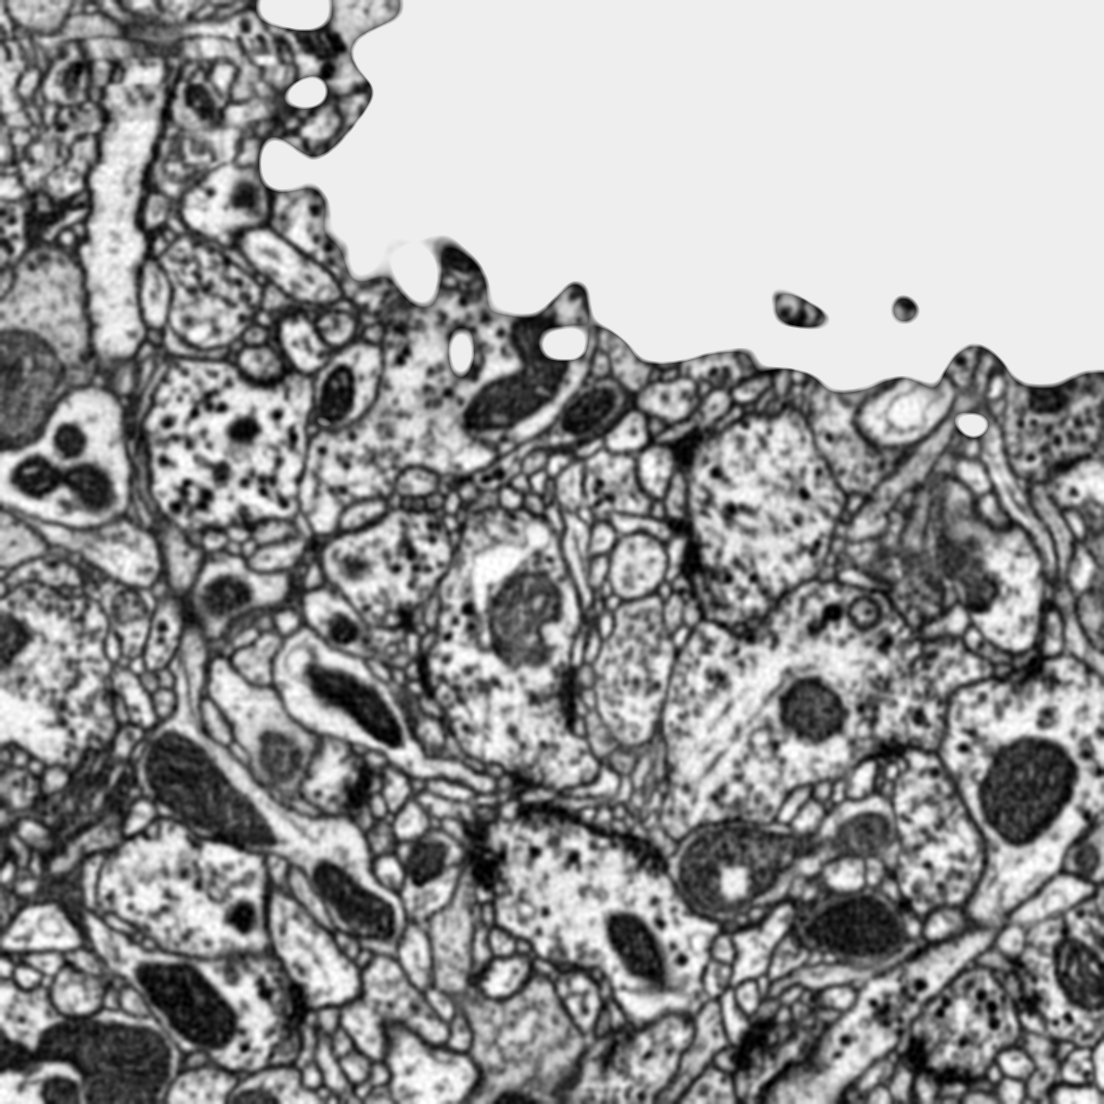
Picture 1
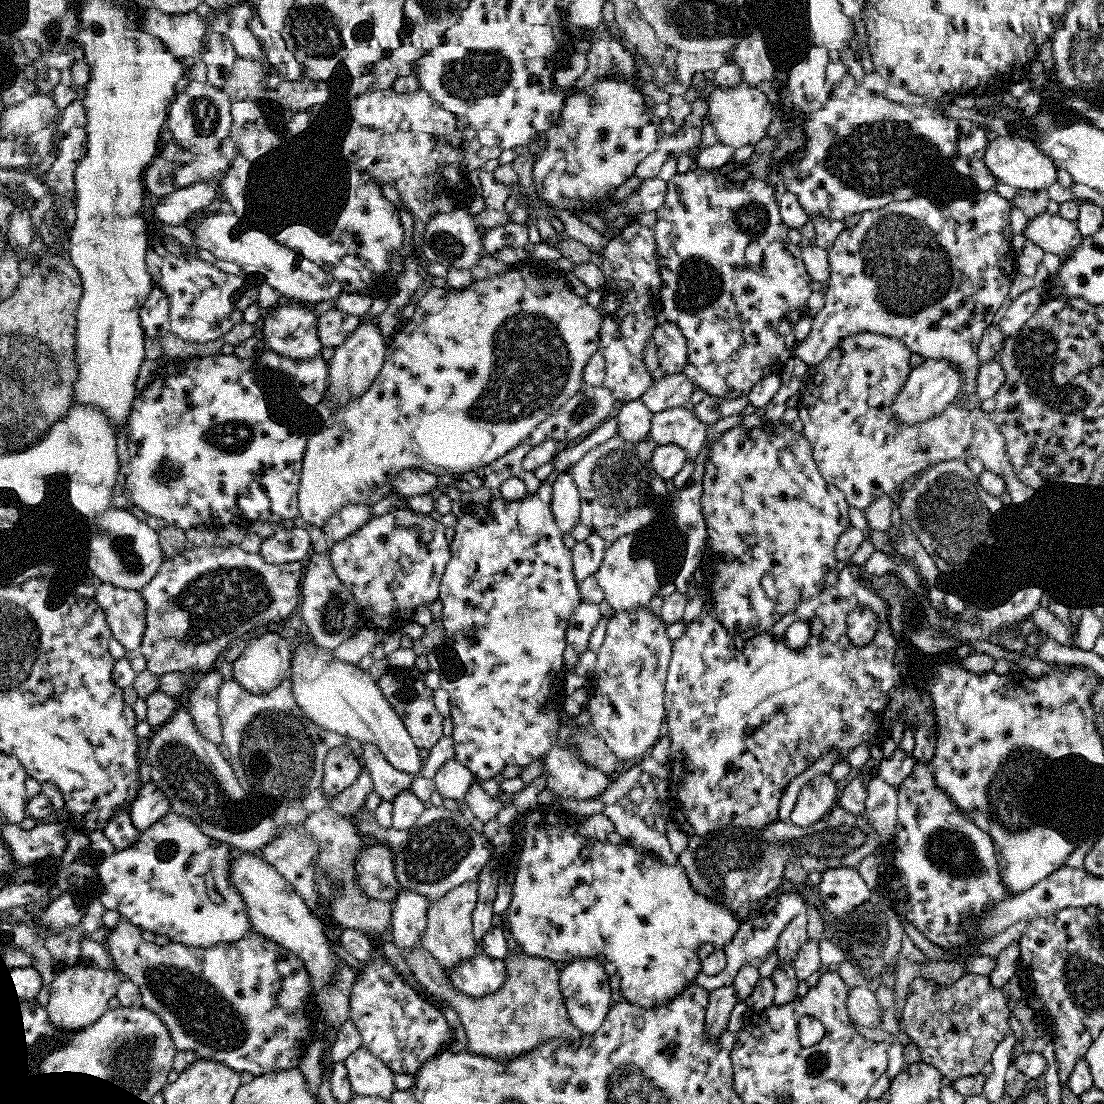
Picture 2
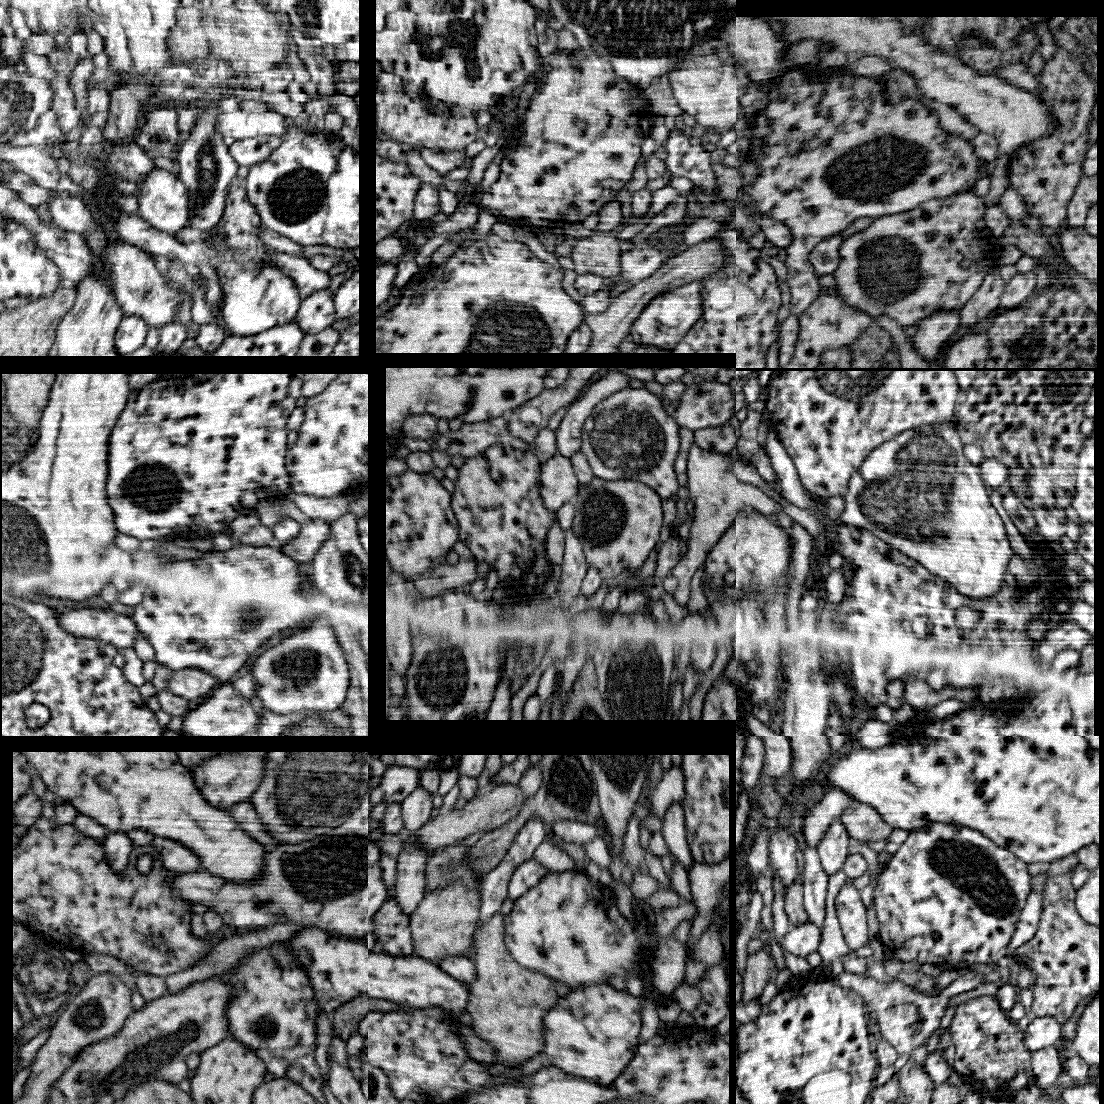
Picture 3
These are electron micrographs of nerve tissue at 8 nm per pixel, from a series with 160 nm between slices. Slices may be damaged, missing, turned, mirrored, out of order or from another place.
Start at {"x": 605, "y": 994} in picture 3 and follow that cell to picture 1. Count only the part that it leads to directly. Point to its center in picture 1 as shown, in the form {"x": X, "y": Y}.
{"x": 580, "y": 996}

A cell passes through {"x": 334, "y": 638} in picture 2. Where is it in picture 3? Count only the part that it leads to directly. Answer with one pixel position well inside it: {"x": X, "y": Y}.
{"x": 345, "y": 570}

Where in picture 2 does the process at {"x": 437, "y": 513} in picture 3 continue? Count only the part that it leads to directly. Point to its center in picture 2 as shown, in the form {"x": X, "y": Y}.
{"x": 395, "y": 564}

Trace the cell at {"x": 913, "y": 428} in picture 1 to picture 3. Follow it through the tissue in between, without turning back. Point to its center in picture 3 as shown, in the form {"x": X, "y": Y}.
{"x": 933, "y": 334}

